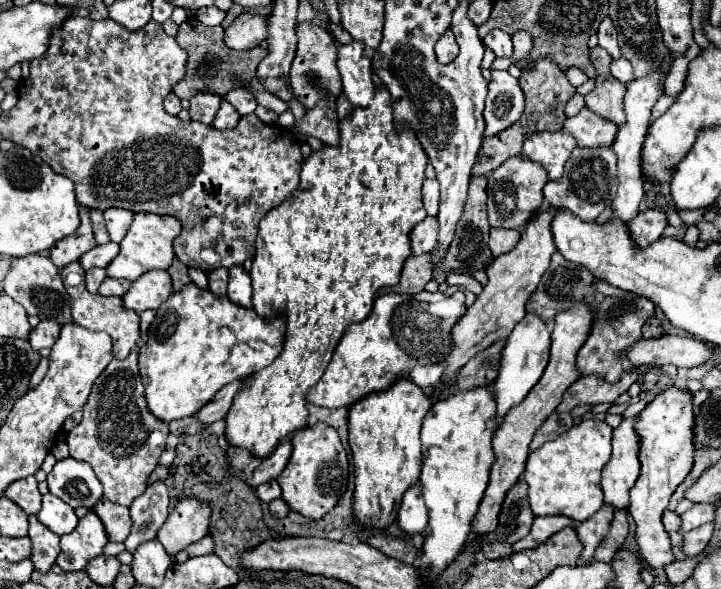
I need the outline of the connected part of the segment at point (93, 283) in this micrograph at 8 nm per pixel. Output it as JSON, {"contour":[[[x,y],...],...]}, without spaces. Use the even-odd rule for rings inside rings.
{"contour":[[[88,269],[86,271],[86,289],[90,293],[98,293],[98,287],[100,283],[106,279],[106,269]]]}

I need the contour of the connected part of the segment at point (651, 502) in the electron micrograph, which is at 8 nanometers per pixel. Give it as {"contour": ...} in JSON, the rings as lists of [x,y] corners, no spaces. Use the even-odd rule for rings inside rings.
{"contour":[[[676,387],[666,389],[656,395],[652,403],[640,413],[636,423],[636,433],[640,435],[640,463],[642,471],[634,487],[630,489],[630,515],[636,521],[636,545],[642,559],[652,569],[664,569],[674,561],[670,537],[662,525],[662,513],[668,507],[668,499],[674,489],[684,481],[684,477],[692,469],[694,461],[694,445],[692,445],[692,427],[694,427],[694,411],[692,411],[692,395],[690,391],[680,391]]]}

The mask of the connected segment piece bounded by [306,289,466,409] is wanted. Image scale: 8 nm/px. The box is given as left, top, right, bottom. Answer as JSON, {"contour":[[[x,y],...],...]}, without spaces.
{"contour":[[[458,289],[452,295],[444,293],[416,293],[416,295],[400,295],[400,293],[386,293],[380,295],[374,301],[374,309],[370,317],[364,323],[350,325],[340,339],[334,357],[330,359],[322,379],[306,393],[306,399],[314,405],[320,407],[350,407],[362,397],[378,391],[386,391],[390,385],[396,383],[396,379],[406,377],[416,365],[434,365],[434,363],[444,363],[444,357],[448,351],[452,351],[452,325],[466,313],[464,305],[464,291]]]}

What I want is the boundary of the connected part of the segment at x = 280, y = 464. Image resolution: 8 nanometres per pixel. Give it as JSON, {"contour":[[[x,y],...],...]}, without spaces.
{"contour":[[[282,441],[282,443],[274,449],[274,453],[254,469],[254,475],[252,475],[250,485],[252,485],[252,487],[258,487],[260,483],[266,483],[266,481],[270,481],[270,479],[278,479],[278,475],[280,475],[282,469],[286,467],[290,455],[292,455],[292,443],[290,443],[290,441]]]}

